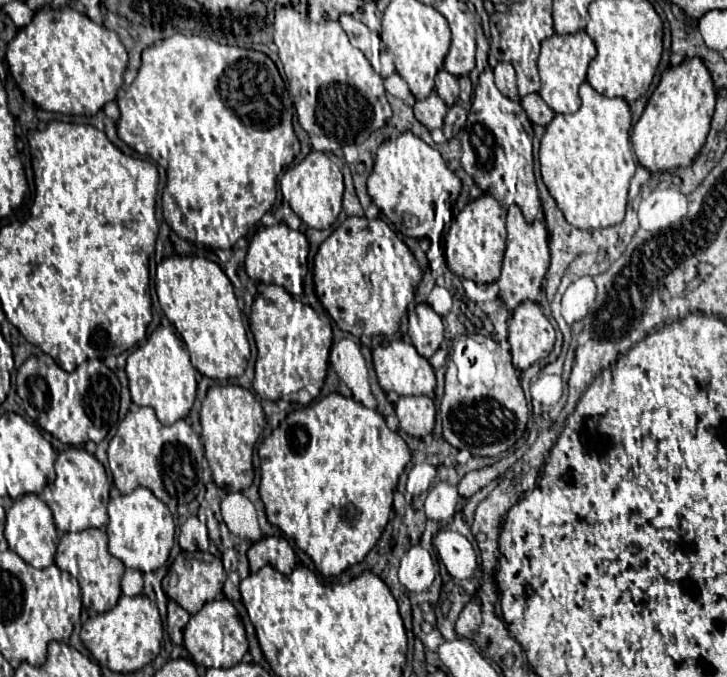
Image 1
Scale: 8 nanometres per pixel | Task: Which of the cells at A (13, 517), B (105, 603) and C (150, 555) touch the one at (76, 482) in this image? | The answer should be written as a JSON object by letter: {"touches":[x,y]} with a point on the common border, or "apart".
{"A":{"touches":[51,511]},"B":{"touches":[83,530]},"C":{"touches":[107,512]}}

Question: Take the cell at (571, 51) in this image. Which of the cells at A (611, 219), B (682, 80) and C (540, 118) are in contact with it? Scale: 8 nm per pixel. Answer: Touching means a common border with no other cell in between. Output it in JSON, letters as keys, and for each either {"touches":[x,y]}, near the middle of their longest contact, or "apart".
{"A":{"touches":[580,102]},"B":"apart","C":{"touches":[546,103]}}

